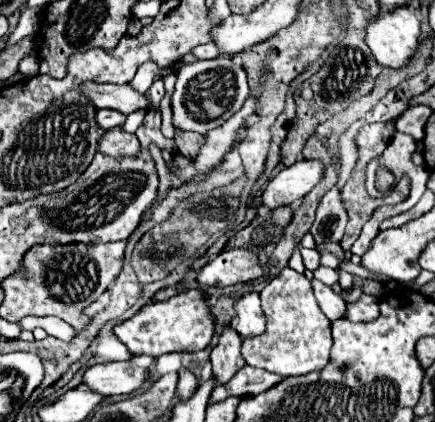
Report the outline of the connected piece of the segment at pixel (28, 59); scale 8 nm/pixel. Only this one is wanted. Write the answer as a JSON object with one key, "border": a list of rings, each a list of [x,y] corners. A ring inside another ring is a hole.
{"border":[[[27,54],[27,56],[21,60],[21,64],[19,64],[19,70],[21,70],[23,74],[33,74],[33,72],[37,72],[37,70],[39,70],[37,56],[35,56],[35,54]]]}

